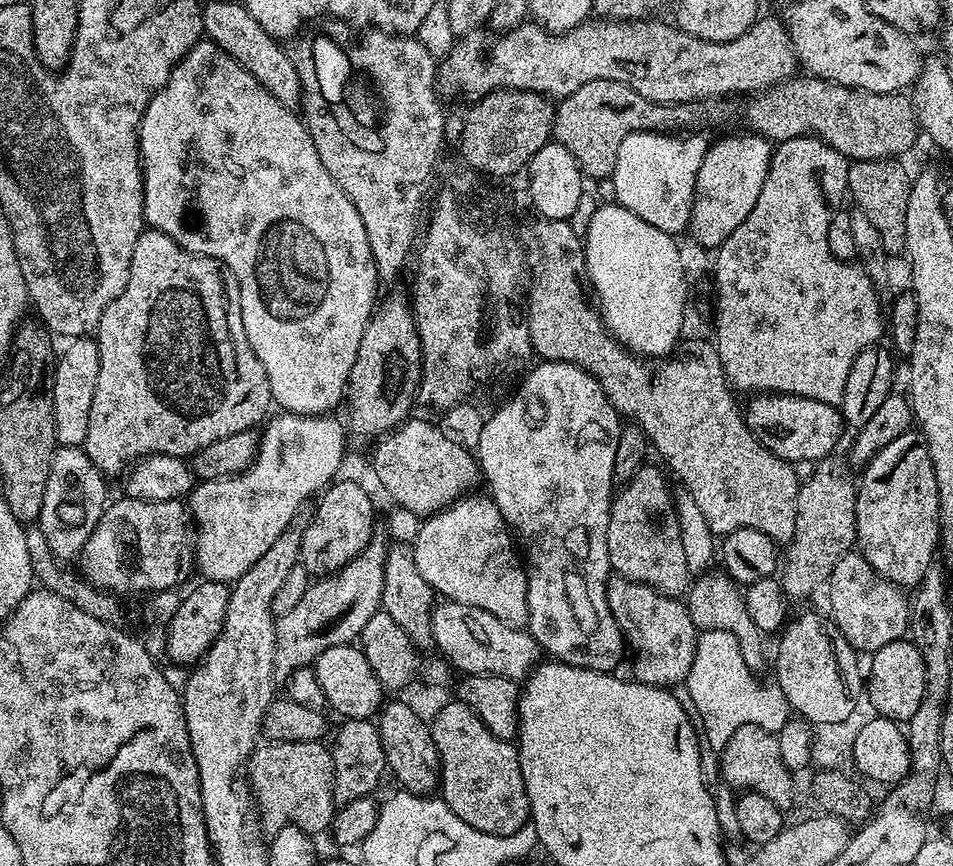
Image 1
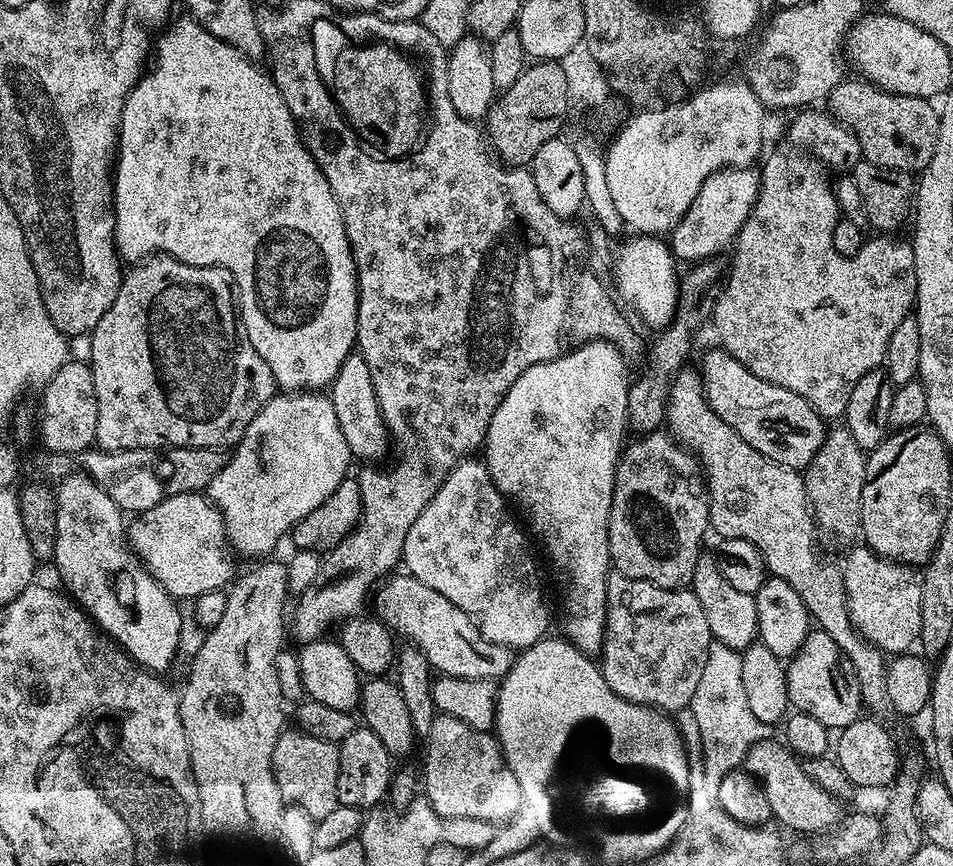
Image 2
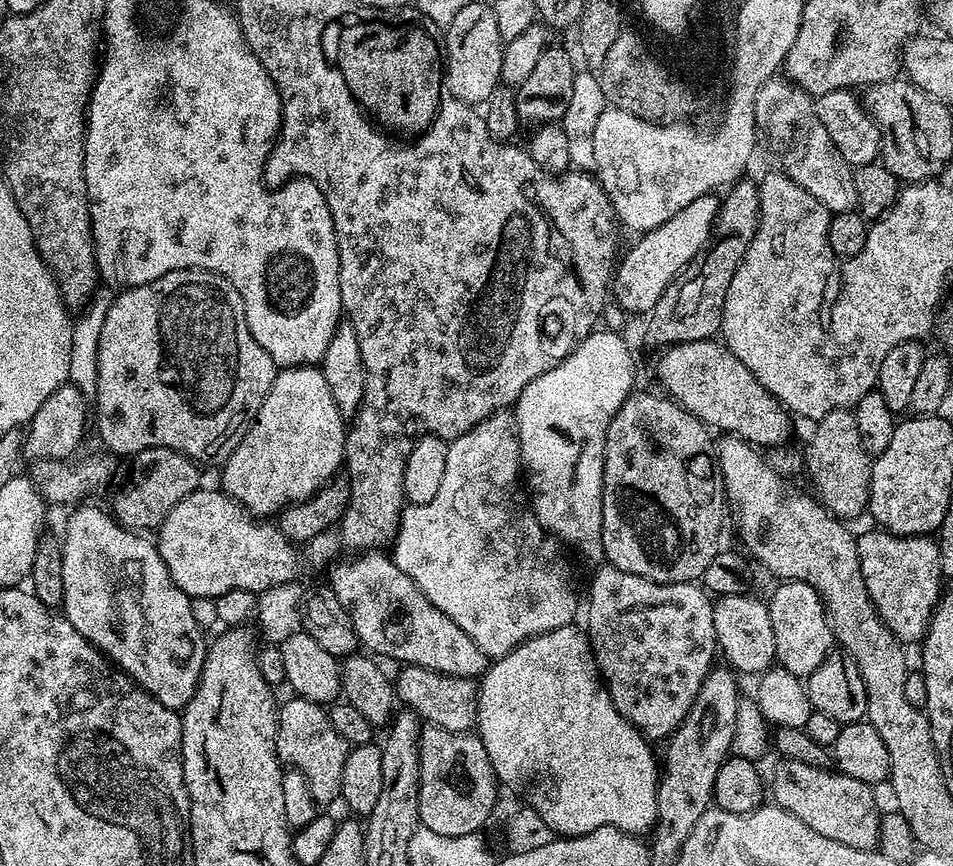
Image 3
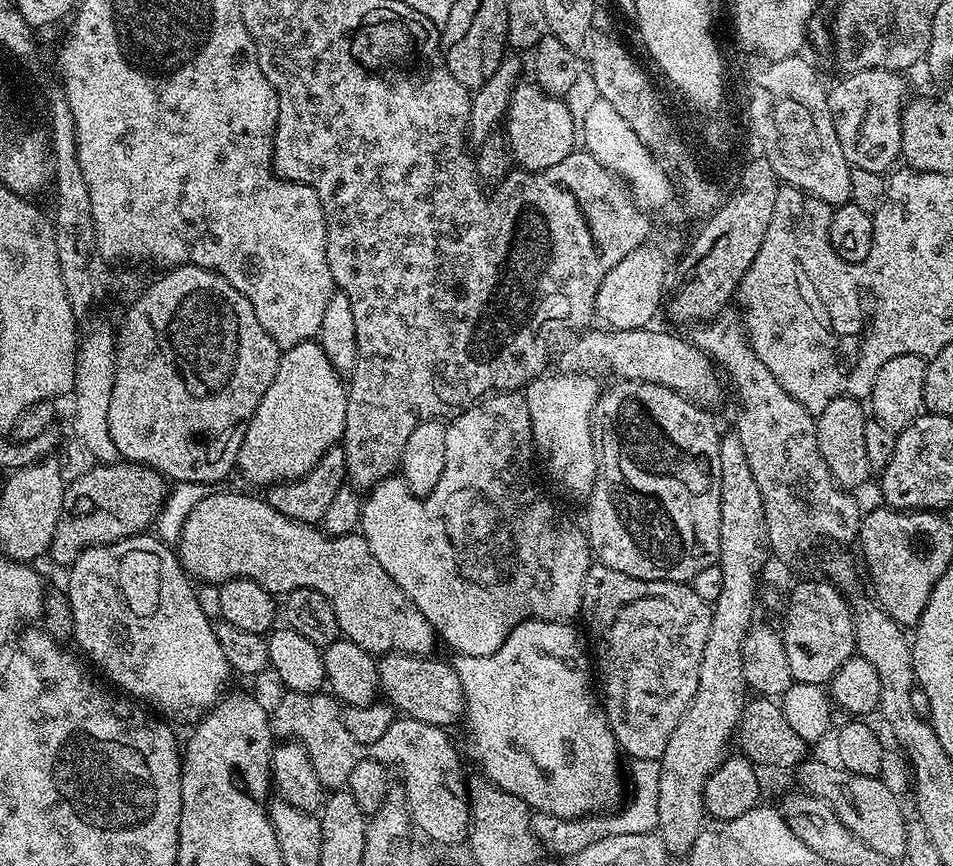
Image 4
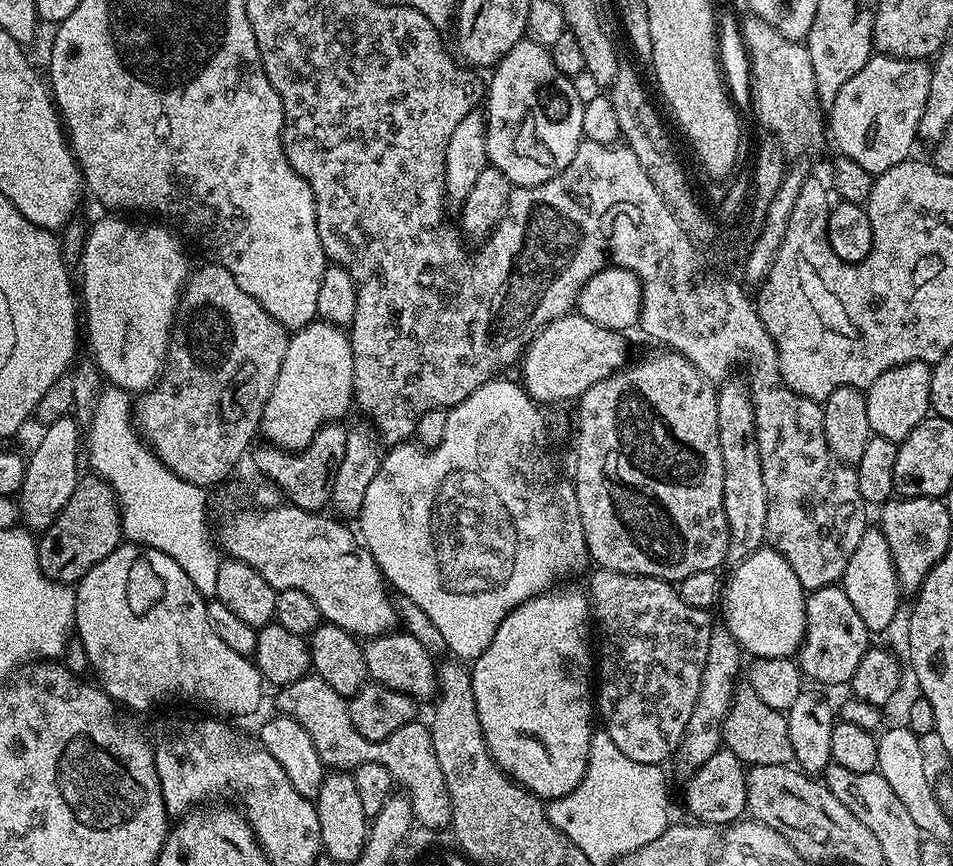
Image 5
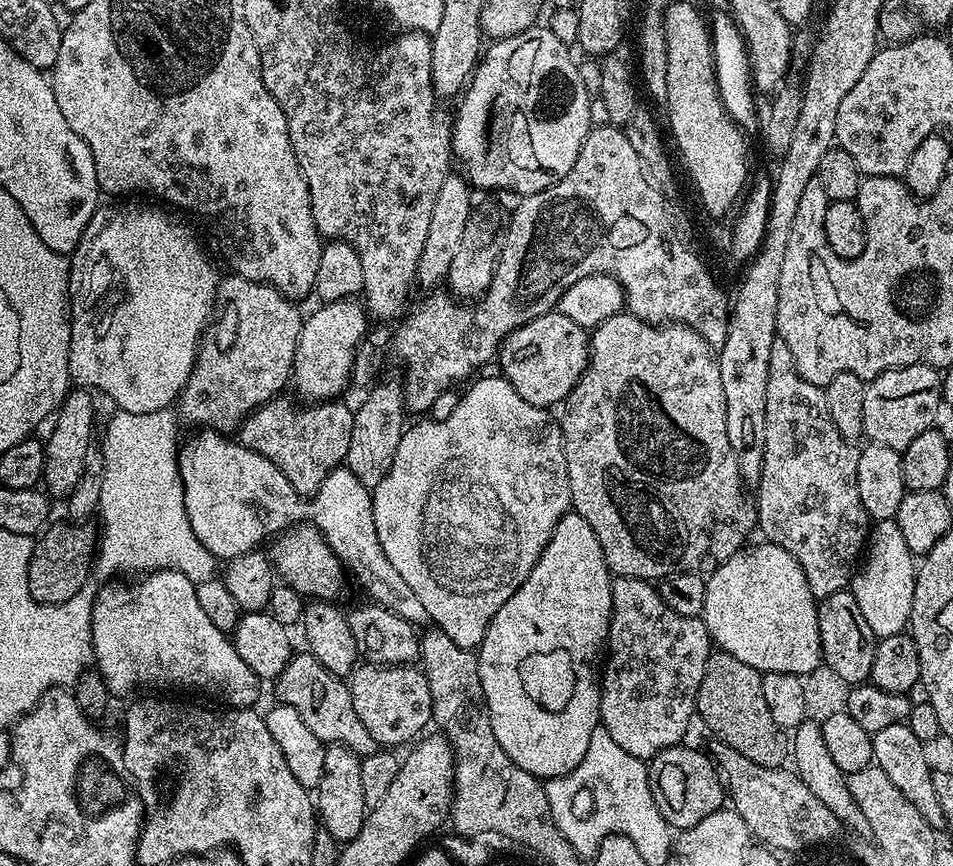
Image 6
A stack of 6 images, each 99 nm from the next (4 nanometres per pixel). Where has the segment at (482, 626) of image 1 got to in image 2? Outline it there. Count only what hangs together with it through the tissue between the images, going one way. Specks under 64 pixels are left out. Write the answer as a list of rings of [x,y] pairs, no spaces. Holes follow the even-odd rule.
[[[410,574],[396,575],[389,575],[375,589],[375,615],[397,637],[405,636],[408,639],[405,641],[424,654],[437,673],[458,678],[496,680],[511,670],[513,649],[487,640],[475,622],[458,610],[450,598],[442,598],[438,590],[430,590],[430,586]]]

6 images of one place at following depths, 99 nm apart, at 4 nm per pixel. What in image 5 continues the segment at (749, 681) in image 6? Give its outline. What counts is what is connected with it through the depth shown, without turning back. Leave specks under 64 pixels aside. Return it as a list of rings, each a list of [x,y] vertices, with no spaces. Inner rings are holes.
[[[747,686],[737,687],[732,695],[732,705],[722,726],[722,744],[746,766],[791,765],[794,760],[787,715],[766,706],[766,702],[762,702],[762,698],[758,698],[758,694],[754,694],[754,690]]]

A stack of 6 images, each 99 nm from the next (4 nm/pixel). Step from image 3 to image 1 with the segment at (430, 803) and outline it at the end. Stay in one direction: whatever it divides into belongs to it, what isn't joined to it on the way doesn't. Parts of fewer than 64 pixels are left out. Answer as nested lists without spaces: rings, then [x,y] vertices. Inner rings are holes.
[[[455,698],[449,700],[449,704],[442,705],[440,713],[430,720],[434,746],[440,755],[439,795],[448,803],[450,810],[454,810],[454,814],[458,814],[462,822],[470,822],[474,830],[482,830],[495,836],[514,834],[530,820],[528,795],[520,769],[517,745],[490,734],[482,718],[478,718],[478,714],[474,714],[474,710],[470,710],[470,706],[466,706],[461,700]]]

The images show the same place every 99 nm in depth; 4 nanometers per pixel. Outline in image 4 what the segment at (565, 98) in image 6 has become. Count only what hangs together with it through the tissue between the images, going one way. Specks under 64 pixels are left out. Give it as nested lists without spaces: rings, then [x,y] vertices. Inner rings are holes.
[[[535,82],[516,85],[508,103],[508,111],[502,121],[506,143],[513,161],[526,172],[541,172],[550,166],[558,166],[577,147],[578,126],[571,117],[565,101],[544,92]]]

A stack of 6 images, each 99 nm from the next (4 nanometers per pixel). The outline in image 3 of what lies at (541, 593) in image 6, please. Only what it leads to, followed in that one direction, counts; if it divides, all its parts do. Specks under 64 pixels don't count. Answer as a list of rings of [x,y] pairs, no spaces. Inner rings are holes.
[[[572,624],[562,626],[558,630],[543,632],[537,636],[531,636],[529,640],[523,640],[510,654],[499,657],[495,662],[489,663],[488,671],[484,673],[478,684],[478,710],[476,711],[475,731],[480,737],[482,746],[486,746],[486,754],[490,754],[492,769],[497,781],[508,788],[513,788],[524,799],[523,803],[532,808],[550,826],[553,833],[561,837],[577,835],[580,828],[580,800],[593,800],[596,808],[588,812],[593,825],[612,824],[615,828],[621,828],[624,832],[644,834],[655,825],[656,822],[656,787],[660,784],[661,765],[658,756],[652,753],[653,745],[648,737],[644,736],[631,724],[614,706],[607,687],[597,669],[592,655],[592,646],[588,643],[588,634],[583,627],[576,628]]]

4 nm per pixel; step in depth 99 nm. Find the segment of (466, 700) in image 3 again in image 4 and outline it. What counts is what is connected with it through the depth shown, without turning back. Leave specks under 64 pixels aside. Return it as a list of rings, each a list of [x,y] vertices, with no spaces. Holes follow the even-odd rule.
[[[385,652],[376,661],[378,682],[383,699],[397,713],[409,720],[447,729],[448,724],[465,715],[464,691],[455,667],[447,659],[436,659],[432,656],[405,656],[398,652]]]

